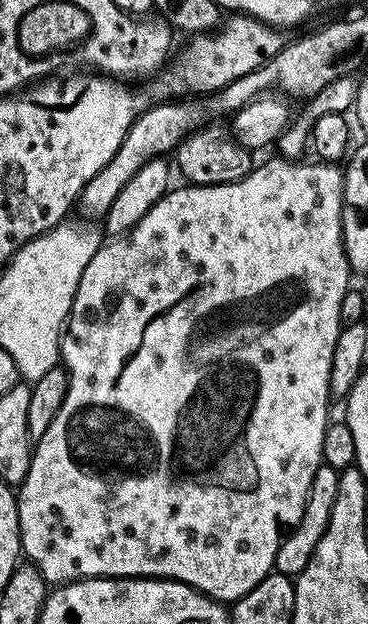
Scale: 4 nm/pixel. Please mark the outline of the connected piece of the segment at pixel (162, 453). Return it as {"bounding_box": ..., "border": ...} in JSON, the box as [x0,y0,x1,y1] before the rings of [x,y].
{"bounding_box":[16,155,352,603],"border":[[[274,155],[274,158],[272,158],[272,159],[271,159],[271,161],[266,161],[266,162],[264,162],[264,163],[263,163],[263,165],[262,165],[262,162],[261,162],[261,164],[259,164],[259,165],[258,165],[258,166],[257,166],[257,167],[255,167],[255,168],[254,168],[254,169],[253,169],[253,170],[252,170],[252,171],[251,171],[251,172],[250,172],[250,174],[249,174],[249,175],[247,175],[247,176],[246,176],[246,177],[245,177],[245,178],[244,178],[244,180],[243,180],[243,181],[237,181],[237,182],[236,182],[236,183],[224,183],[224,184],[223,184],[223,185],[191,185],[191,184],[187,184],[187,185],[186,185],[186,186],[185,186],[185,188],[186,188],[186,189],[177,189],[177,187],[174,187],[174,188],[171,188],[171,189],[170,189],[170,190],[169,190],[169,191],[167,191],[167,193],[166,193],[166,194],[165,194],[165,195],[163,195],[163,197],[162,197],[162,198],[160,198],[160,199],[159,199],[159,201],[158,201],[158,202],[157,202],[157,203],[155,203],[155,204],[154,204],[154,205],[153,205],[153,207],[151,207],[151,209],[150,209],[150,210],[149,210],[149,211],[148,211],[148,215],[144,215],[144,219],[140,219],[140,223],[136,223],[136,224],[135,224],[135,225],[134,225],[134,227],[133,227],[133,229],[131,229],[131,230],[130,230],[130,232],[129,232],[129,233],[127,233],[127,234],[125,234],[125,235],[118,235],[118,236],[115,236],[115,237],[114,237],[114,238],[113,238],[113,239],[110,239],[110,240],[107,240],[107,241],[106,241],[106,242],[105,242],[105,243],[103,243],[103,245],[101,245],[101,246],[100,246],[100,247],[99,247],[99,249],[98,249],[98,250],[97,250],[97,251],[96,251],[96,255],[92,255],[92,259],[91,259],[91,260],[90,260],[90,262],[89,262],[89,263],[88,263],[88,267],[84,267],[84,275],[80,275],[80,283],[79,283],[79,284],[78,284],[78,286],[77,286],[77,287],[76,287],[76,295],[75,295],[75,296],[74,296],[74,298],[73,298],[73,299],[72,299],[72,307],[71,307],[71,308],[70,308],[70,315],[69,315],[69,317],[67,317],[67,318],[66,318],[66,324],[65,324],[65,326],[64,326],[64,332],[63,332],[63,335],[62,335],[62,339],[61,339],[61,342],[60,342],[60,361],[61,361],[61,364],[62,364],[62,365],[63,365],[63,366],[64,366],[64,368],[65,368],[65,370],[66,370],[66,372],[67,372],[67,374],[68,374],[68,376],[69,376],[69,378],[70,378],[70,382],[69,382],[69,383],[68,383],[68,391],[67,391],[67,392],[66,392],[66,394],[65,394],[65,395],[64,395],[64,403],[63,403],[63,404],[62,404],[62,406],[61,406],[61,407],[60,407],[60,411],[56,411],[56,419],[52,419],[52,427],[48,427],[48,431],[44,431],[44,435],[43,435],[43,436],[42,436],[42,438],[40,438],[40,440],[38,440],[38,442],[36,442],[36,444],[35,444],[35,445],[34,445],[34,446],[33,446],[33,449],[32,449],[32,456],[31,456],[31,458],[30,458],[30,466],[29,466],[29,467],[28,467],[28,475],[27,475],[27,476],[26,476],[26,477],[25,477],[25,479],[23,479],[23,480],[22,480],[22,483],[21,483],[21,485],[19,485],[19,486],[17,486],[17,489],[16,489],[16,492],[17,492],[17,495],[18,495],[18,510],[19,510],[19,511],[20,511],[20,535],[21,535],[21,536],[22,536],[22,551],[23,551],[23,554],[24,554],[24,557],[25,557],[25,560],[26,560],[26,561],[27,561],[27,562],[29,562],[29,564],[32,564],[32,565],[34,565],[34,566],[35,566],[35,567],[36,567],[36,568],[37,568],[37,569],[38,569],[38,570],[39,570],[39,571],[40,571],[40,575],[41,575],[41,576],[42,576],[42,578],[44,578],[44,580],[45,580],[45,581],[46,581],[46,582],[47,582],[47,583],[49,583],[49,584],[50,584],[50,585],[51,585],[51,586],[54,586],[54,587],[57,587],[57,586],[59,586],[59,585],[68,585],[68,584],[70,584],[70,582],[71,582],[71,581],[80,581],[80,580],[83,580],[83,579],[85,579],[85,578],[88,578],[88,577],[145,577],[145,578],[147,578],[147,579],[173,579],[173,580],[175,580],[175,581],[181,581],[181,582],[182,582],[182,584],[184,584],[184,585],[190,585],[190,586],[192,586],[192,588],[194,588],[194,589],[196,589],[196,590],[198,590],[198,592],[200,592],[200,593],[204,593],[204,594],[206,594],[206,596],[208,596],[208,597],[213,597],[213,598],[214,598],[214,600],[216,600],[216,601],[221,601],[221,602],[223,602],[223,603],[233,603],[233,602],[236,602],[236,601],[238,601],[238,600],[239,600],[239,599],[240,599],[240,598],[242,598],[242,597],[243,597],[243,596],[244,596],[244,595],[248,595],[248,591],[252,591],[252,590],[253,590],[253,589],[254,589],[254,588],[256,588],[256,586],[258,586],[258,585],[259,585],[259,584],[260,584],[260,582],[261,582],[261,581],[263,581],[263,579],[265,579],[265,578],[266,578],[266,577],[268,577],[268,576],[270,576],[270,574],[271,574],[271,572],[272,572],[272,570],[273,570],[273,569],[274,569],[274,560],[275,560],[275,559],[276,559],[276,551],[277,551],[277,550],[278,550],[278,545],[279,545],[279,543],[281,543],[281,541],[282,541],[282,538],[283,538],[283,536],[284,536],[284,528],[283,528],[283,529],[282,529],[282,525],[286,525],[286,526],[285,526],[285,527],[293,527],[293,526],[295,526],[295,525],[298,525],[298,524],[299,524],[299,523],[300,523],[300,515],[304,515],[304,507],[305,507],[305,506],[306,506],[306,500],[307,500],[307,499],[308,499],[308,491],[309,491],[309,490],[310,490],[310,488],[311,488],[311,487],[312,487],[312,475],[316,475],[316,471],[317,471],[317,470],[318,470],[318,469],[319,469],[319,468],[320,468],[320,466],[322,466],[322,465],[323,465],[323,464],[324,464],[324,462],[323,462],[323,460],[322,460],[322,448],[323,448],[323,447],[324,447],[324,437],[325,437],[325,431],[326,431],[326,429],[327,429],[327,426],[328,426],[328,425],[330,425],[330,423],[331,423],[331,421],[332,421],[332,416],[330,416],[330,404],[332,404],[332,398],[331,398],[331,396],[330,396],[330,376],[331,376],[331,375],[332,375],[332,355],[333,355],[333,354],[334,354],[334,352],[335,352],[335,351],[336,351],[336,339],[337,339],[337,338],[338,338],[338,330],[339,330],[339,329],[341,329],[341,328],[343,328],[343,324],[342,324],[342,316],[341,316],[341,315],[340,315],[340,303],[344,303],[344,295],[345,295],[345,294],[346,294],[346,291],[347,291],[347,289],[349,289],[349,288],[351,288],[351,285],[352,285],[352,281],[350,281],[350,277],[351,277],[351,278],[352,278],[352,270],[351,270],[351,267],[350,267],[350,264],[349,264],[349,263],[348,263],[348,259],[347,259],[347,258],[346,258],[346,248],[345,248],[345,247],[343,247],[343,246],[342,246],[342,188],[343,188],[343,187],[344,187],[344,185],[345,185],[345,183],[346,183],[346,179],[345,179],[345,176],[344,176],[344,173],[343,173],[343,170],[342,170],[342,169],[341,169],[341,168],[339,168],[339,166],[338,166],[338,165],[337,165],[337,164],[334,164],[334,163],[327,163],[327,162],[325,162],[325,161],[319,161],[319,160],[315,160],[315,161],[314,161],[314,162],[313,162],[313,164],[314,164],[314,165],[309,165],[309,163],[308,163],[308,162],[306,162],[306,159],[291,159],[291,158],[289,158],[289,157],[284,157],[284,156],[281,156],[281,155]]]}

